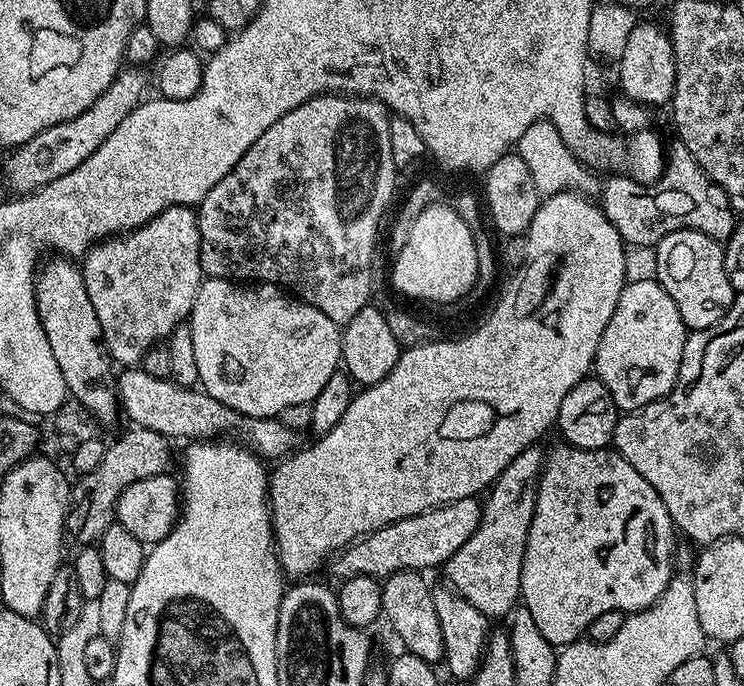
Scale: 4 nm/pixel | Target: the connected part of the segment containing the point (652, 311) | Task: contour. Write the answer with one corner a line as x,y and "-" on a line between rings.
629,279
625,283
618,306
602,330
594,361
595,375
610,390
610,398
621,413
638,412
675,386
688,334
674,298
666,294
659,280

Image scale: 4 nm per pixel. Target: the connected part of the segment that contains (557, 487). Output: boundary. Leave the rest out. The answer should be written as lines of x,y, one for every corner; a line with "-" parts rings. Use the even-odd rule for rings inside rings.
567,442
561,445
561,448
547,453
544,470
540,473
534,518
530,522
530,534
526,538
526,554
522,558
522,582
520,583
520,600
523,607
527,608
531,617
534,618
539,633
553,646
572,644
581,639
587,633
594,618
603,611
616,610
631,614
641,612
643,608
649,608
674,578
672,568
674,569
674,553
678,547
678,532
662,498
654,490
654,486
650,486
650,482
646,482
646,478
642,478
642,474
638,474
638,470
630,466
630,462
626,462
626,458
622,458
619,452
608,448
599,448
591,452
585,448
574,448

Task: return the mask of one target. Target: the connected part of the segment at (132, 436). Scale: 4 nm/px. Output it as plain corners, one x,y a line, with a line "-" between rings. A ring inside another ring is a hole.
129,427
129,432
124,432
117,438
113,444
109,443
105,447
102,454
102,462
98,462
98,466
94,466
94,470
83,473
79,477
80,480
71,485
70,503
68,505
68,514
66,517
66,532
69,537
72,536
77,540
77,545
92,546
99,541
102,534
106,534
106,530
116,519
116,503
122,494
122,490
126,490
126,486
130,486
134,482
138,482
142,478
150,478
151,476
163,476
169,471
168,463
172,460
172,448
169,437
158,434
154,430
146,430
145,428

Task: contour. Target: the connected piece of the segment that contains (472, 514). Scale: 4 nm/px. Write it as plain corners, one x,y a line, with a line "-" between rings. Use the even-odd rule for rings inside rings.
462,498
441,508
432,508
429,512
414,514
410,518
402,518
385,528
379,528
377,532
369,532
367,536
360,537
355,544
349,544
343,552
335,557
336,572
340,578
350,576
374,576
387,578
396,572
407,572
409,570
425,570
424,568
439,569
452,555
462,546
466,546
466,538
478,530
482,515
482,504
476,498

